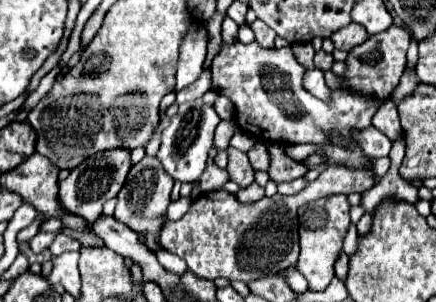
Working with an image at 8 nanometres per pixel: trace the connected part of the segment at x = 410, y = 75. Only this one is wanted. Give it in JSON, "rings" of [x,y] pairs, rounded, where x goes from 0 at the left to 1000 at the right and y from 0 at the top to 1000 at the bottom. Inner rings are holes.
{"rings":[[[933,225],[929,238],[924,238],[924,258],[915,265],[915,278],[911,278],[911,291],[906,291],[906,305],[901,305],[901,338],[906,338],[906,351],[911,344],[920,344],[920,331],[924,325],[933,325],[943,305],[952,305],[952,285],[961,285],[961,258],[956,258],[956,245],[952,245],[952,232],[943,232],[943,225]]]}

